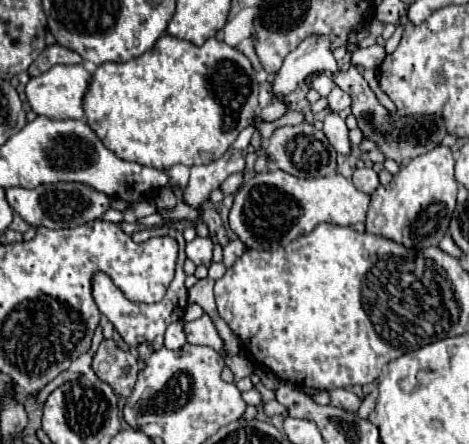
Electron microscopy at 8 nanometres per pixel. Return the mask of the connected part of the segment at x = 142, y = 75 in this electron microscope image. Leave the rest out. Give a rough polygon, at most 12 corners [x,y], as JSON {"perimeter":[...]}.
{"perimeter":[[166,34],[98,66],[86,122],[118,158],[222,158],[256,122],[236,48]]}

